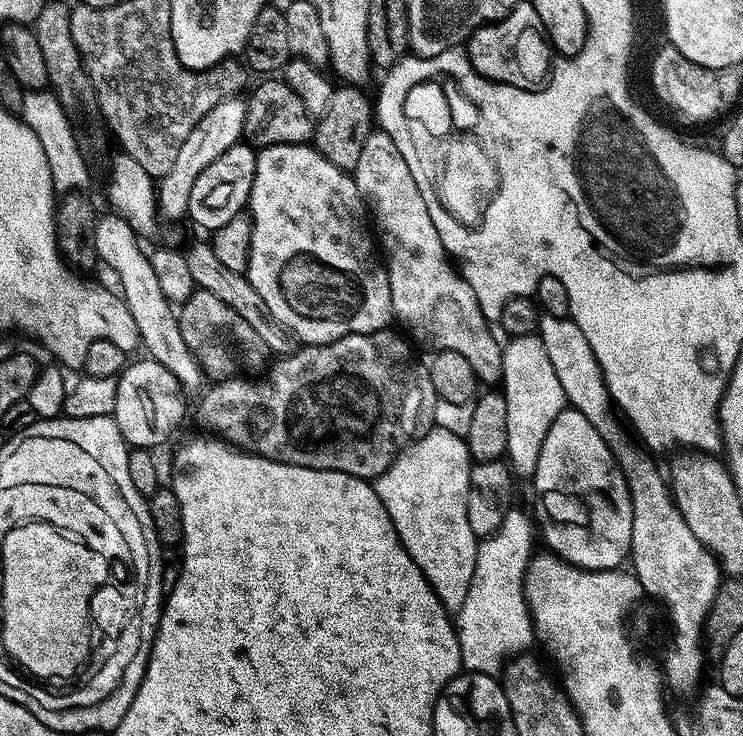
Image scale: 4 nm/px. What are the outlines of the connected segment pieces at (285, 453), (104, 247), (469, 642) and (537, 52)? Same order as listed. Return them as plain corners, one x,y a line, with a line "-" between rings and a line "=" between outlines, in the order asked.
381,330
370,334
350,334
329,344
304,344
288,355
281,355
279,358
273,359
267,365
266,371
263,373
265,376
261,380
252,380
256,378
245,378
243,375
239,375
232,377
231,380
217,380
209,383
207,385
209,388
206,389
207,387
205,387
203,389
203,392
205,391
204,397
201,398
200,405
196,408
196,420
204,427
201,429
205,433
228,441
232,447
239,448
241,452
252,452
256,456
261,456
267,460
293,464
303,468
313,468
319,472
341,472
342,474
357,476
369,482
375,481
391,466
396,455
412,443
418,432
416,423
420,420
420,411
423,410
428,396
431,397
433,395
427,367
423,363
419,364
416,361
416,356
412,353
411,348
413,345
403,335
400,337
398,333
392,331
=
101,215
96,222
94,230
94,246
101,265
105,264
114,275
120,279
119,295
123,296
130,314
134,314
134,323
138,326
140,343
143,351
151,359
162,362
170,374
179,382
185,390
201,387
202,373
199,362
190,354
185,340
182,338
182,330
176,321
177,313
173,305
162,294
162,286
158,286
158,277
154,275
149,253
140,249
142,240
134,229
123,220
120,215
=
517,506
509,507
493,536
485,536
477,546
474,576
466,600
454,616
460,662
467,671
496,674
509,658
534,644
532,615
524,597
524,575
534,555
533,519
=
521,2
500,20
493,20
476,29
466,41
466,51
474,70
497,86
535,89
549,79
554,49
531,2

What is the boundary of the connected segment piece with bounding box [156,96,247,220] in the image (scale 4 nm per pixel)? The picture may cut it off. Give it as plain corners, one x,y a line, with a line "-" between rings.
241,97
224,99
199,120
189,137
182,142
182,147
174,158
174,164
166,175
159,177
156,184
159,215
163,219
183,219
187,215
190,193
194,188
194,182
198,180
198,175
202,174
219,155
243,139
246,108
247,105

